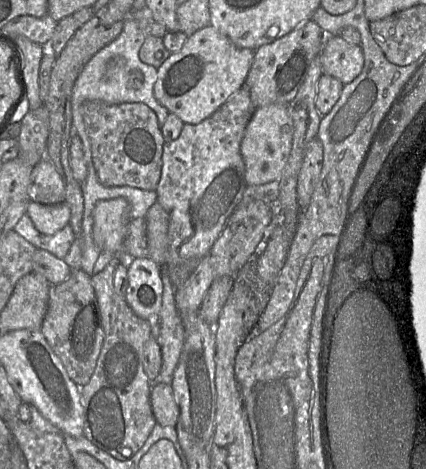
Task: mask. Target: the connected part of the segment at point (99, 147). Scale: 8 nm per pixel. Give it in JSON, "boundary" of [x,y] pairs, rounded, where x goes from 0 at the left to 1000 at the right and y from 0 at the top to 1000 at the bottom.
{"boundary":[[[195,220],[195,256],[214,305],[230,384],[244,397],[305,397],[366,407],[378,367],[387,296],[362,237],[338,220]]]}

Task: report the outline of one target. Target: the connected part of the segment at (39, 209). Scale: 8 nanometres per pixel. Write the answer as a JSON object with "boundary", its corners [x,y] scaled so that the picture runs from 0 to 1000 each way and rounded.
{"boundary":[[[70,429],[61,443],[61,456],[94,497],[124,501],[164,475],[167,448],[153,431],[106,437]]]}

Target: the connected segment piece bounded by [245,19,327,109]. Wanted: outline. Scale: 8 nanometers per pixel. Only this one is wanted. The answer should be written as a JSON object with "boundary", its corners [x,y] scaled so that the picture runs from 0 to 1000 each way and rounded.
{"boundary":[[[732,41],[669,77],[599,107],[575,173],[599,232],[636,222],[678,222],[716,171],[730,132],[754,115],[768,75]]]}

